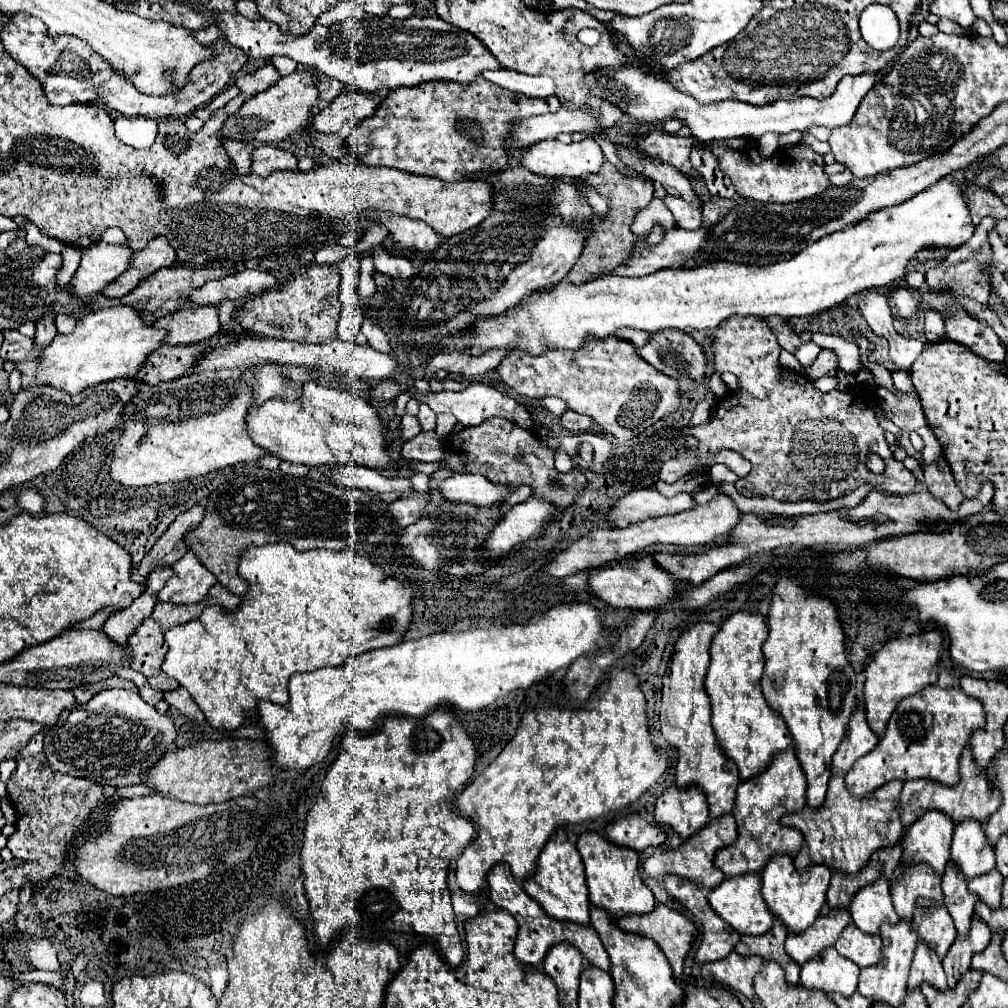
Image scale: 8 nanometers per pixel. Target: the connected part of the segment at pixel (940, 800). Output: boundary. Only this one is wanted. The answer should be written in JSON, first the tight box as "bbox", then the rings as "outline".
{"bbox":[900,746,1000,828],"outline":[[[966,746],[962,752],[962,760],[960,760],[960,782],[958,784],[946,786],[946,784],[926,780],[926,778],[904,782],[902,796],[900,796],[900,818],[902,818],[904,828],[908,828],[926,810],[942,810],[954,822],[962,822],[966,818],[976,818],[980,822],[986,822],[996,812],[998,806],[1000,806],[1000,792],[996,792],[996,788],[988,784],[988,774],[976,768],[976,762],[972,760],[972,750]]]}

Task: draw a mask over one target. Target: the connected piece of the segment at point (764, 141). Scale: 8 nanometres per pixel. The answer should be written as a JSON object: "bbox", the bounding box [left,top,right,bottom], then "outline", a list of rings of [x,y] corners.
{"bbox":[756,134,778,156],"outline":[[[764,134],[756,142],[760,148],[760,156],[770,156],[772,152],[778,150],[778,136],[776,134]]]}

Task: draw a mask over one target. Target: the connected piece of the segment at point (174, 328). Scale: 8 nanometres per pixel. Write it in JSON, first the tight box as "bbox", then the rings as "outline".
{"bbox":[152,306,218,346],"outline":[[[188,306],[172,312],[152,324],[166,330],[164,342],[170,346],[200,344],[214,336],[218,328],[218,306]]]}

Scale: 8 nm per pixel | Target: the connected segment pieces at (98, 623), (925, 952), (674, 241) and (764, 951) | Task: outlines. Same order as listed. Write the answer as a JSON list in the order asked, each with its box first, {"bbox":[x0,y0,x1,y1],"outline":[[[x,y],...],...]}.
[{"bbox":[70,608,116,630],"outline":[[[102,608],[102,612],[96,612],[96,614],[90,616],[88,620],[76,622],[70,630],[102,630],[104,620],[108,620],[108,616],[110,616],[114,610],[116,610],[116,608]]]},{"bbox":[908,944,948,992],"outline":[[[918,944],[918,946],[916,946],[914,960],[912,960],[912,966],[910,966],[908,992],[914,990],[916,986],[920,986],[922,982],[930,982],[930,984],[932,984],[934,988],[938,988],[938,990],[948,988],[942,962],[940,962],[940,958],[936,956],[936,952],[932,952],[932,948],[928,948],[926,944]]]},{"bbox":[614,228,708,276],"outline":[[[672,228],[666,230],[664,240],[660,244],[644,244],[644,240],[636,242],[636,250],[624,264],[620,264],[614,272],[616,276],[648,276],[662,268],[680,266],[700,252],[700,244],[708,238],[708,228],[698,230],[682,230]]]},{"bbox":[734,919,800,984],"outline":[[[780,919],[774,920],[774,926],[762,934],[762,936],[742,936],[734,950],[742,956],[748,954],[760,954],[764,960],[776,960],[784,972],[786,972],[786,982],[798,984],[800,978],[800,966],[790,960],[790,956],[784,952],[784,940],[788,932],[784,932],[784,924]]]}]

